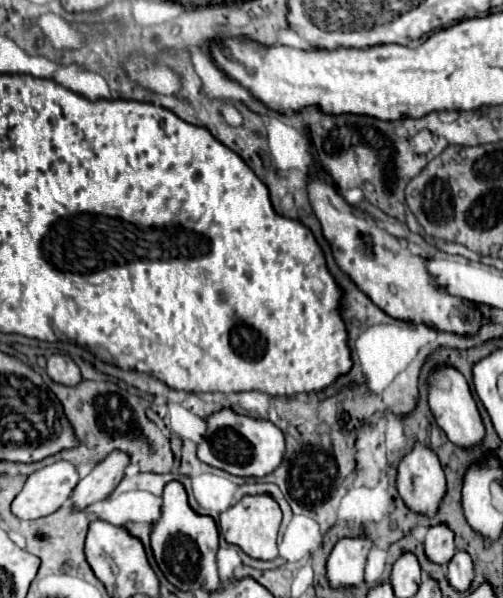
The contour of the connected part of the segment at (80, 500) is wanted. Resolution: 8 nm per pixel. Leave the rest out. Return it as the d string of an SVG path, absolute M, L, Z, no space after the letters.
M111 451L85 479L81 479L73 491L73 503L77 509L85 509L95 501L101 501L113 493L123 479L129 465L129 455L123 451Z

